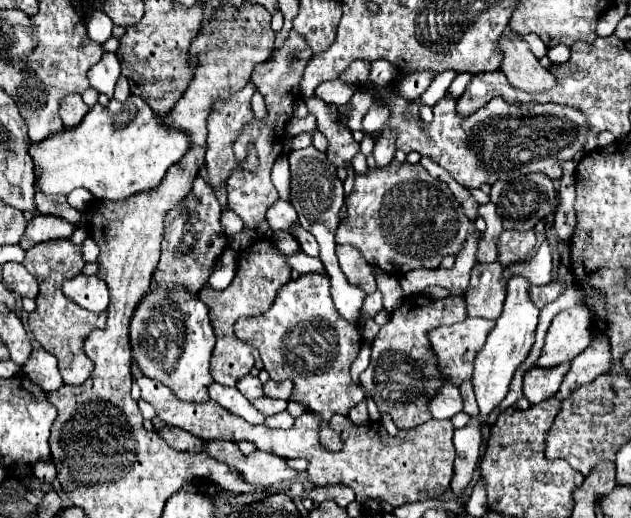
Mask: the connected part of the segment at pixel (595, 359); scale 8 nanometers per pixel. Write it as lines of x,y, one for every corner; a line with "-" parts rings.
592,331
590,345
572,361
570,371
566,373
566,379
562,381
558,399
566,399
568,393
572,393
574,387
594,381
596,377
608,373
612,367
612,355
610,355
610,341
606,339
604,331

